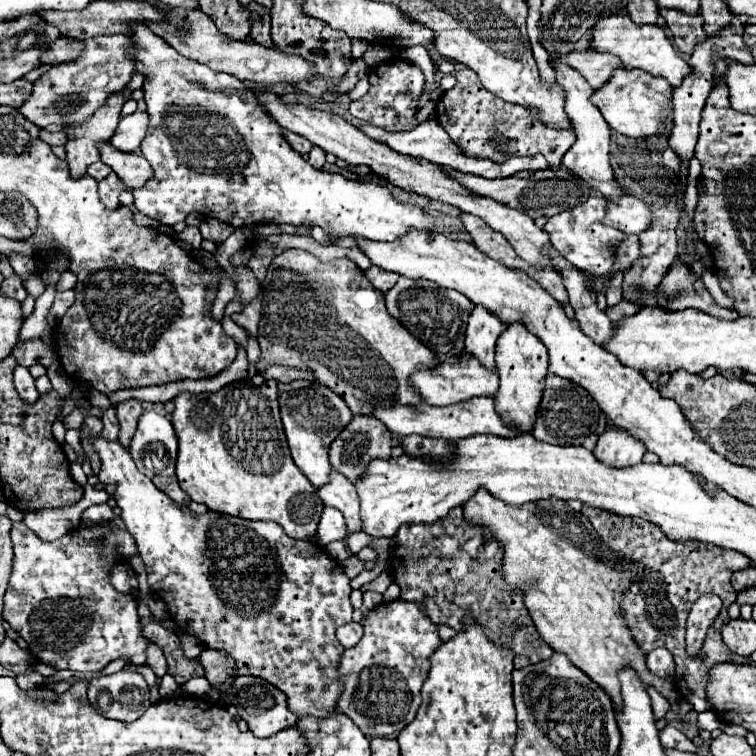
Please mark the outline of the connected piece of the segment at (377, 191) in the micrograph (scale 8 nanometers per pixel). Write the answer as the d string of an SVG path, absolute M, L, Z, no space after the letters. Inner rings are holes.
M131 24L131 36L129 38L131 38L131 42L137 48L137 52L133 54L135 70L143 72L145 78L147 78L145 84L143 84L143 90L145 90L145 102L147 102L147 114L149 114L149 132L147 132L145 140L141 142L141 154L143 154L143 158L153 168L153 180L149 180L143 188L133 190L135 208L139 212L143 212L145 216L149 216L149 218L153 218L153 220L157 220L161 224L167 224L167 226L175 226L177 222L185 220L193 212L197 212L201 216L207 216L207 218L217 218L219 222L225 222L225 224L229 224L233 228L243 228L243 226L259 224L259 222L273 222L273 224L287 222L287 224L293 224L293 226L313 224L313 226L321 226L331 236L363 236L363 238L369 238L369 240L395 240L395 238L403 236L409 228L417 228L417 230L433 230L433 228L437 228L437 222L435 222L433 216L425 214L419 206L411 206L411 204L403 204L403 202L395 200L393 194L389 194L389 190L383 188L383 186L379 186L379 184L349 180L349 178L345 178L341 174L331 174L331 172L325 172L325 170L315 170L299 152L295 152L287 144L287 140L283 138L283 128L277 126L263 112L263 108L259 108L259 104L255 102L253 92L245 90L245 84L241 80L237 80L235 76L213 72L209 66L203 66L203 64L199 64L195 60L189 60L189 58L177 54L175 48L171 48L163 38L159 38L157 34L153 34L145 24ZM213 88L237 88L237 90L241 90L241 94L223 94L223 92L217 92Z

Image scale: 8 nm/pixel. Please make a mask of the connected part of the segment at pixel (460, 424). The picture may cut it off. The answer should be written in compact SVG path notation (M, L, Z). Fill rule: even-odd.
M471 398L467 402L459 402L459 404L451 404L451 406L429 406L425 402L417 404L417 406L403 406L403 404L391 404L391 406L373 406L371 412L373 418L379 418L391 432L401 434L401 436L409 436L409 434L419 434L419 436L429 436L429 438L445 438L445 440L459 440L459 438L469 438L469 436L477 436L477 434L495 434L495 436L503 436L503 438L513 438L519 436L519 432L515 432L513 428L507 428L499 414L495 412L493 406L493 398Z

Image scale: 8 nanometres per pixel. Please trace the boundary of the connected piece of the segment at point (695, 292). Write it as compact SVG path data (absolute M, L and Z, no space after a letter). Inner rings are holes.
M677 260L663 276L659 290L657 290L657 298L659 298L659 306L667 308L667 310L697 308L697 310L703 310L705 314L721 318L721 320L739 318L739 314L733 308L719 306L711 298L703 280L685 262L677 262Z

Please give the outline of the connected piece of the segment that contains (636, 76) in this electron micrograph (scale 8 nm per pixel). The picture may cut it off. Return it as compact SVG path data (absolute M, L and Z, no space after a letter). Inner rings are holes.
M615 68L613 78L593 92L591 102L601 110L605 122L613 130L631 138L647 138L659 134L665 124L665 118L671 112L671 90L673 88L665 78L649 76L643 70Z

